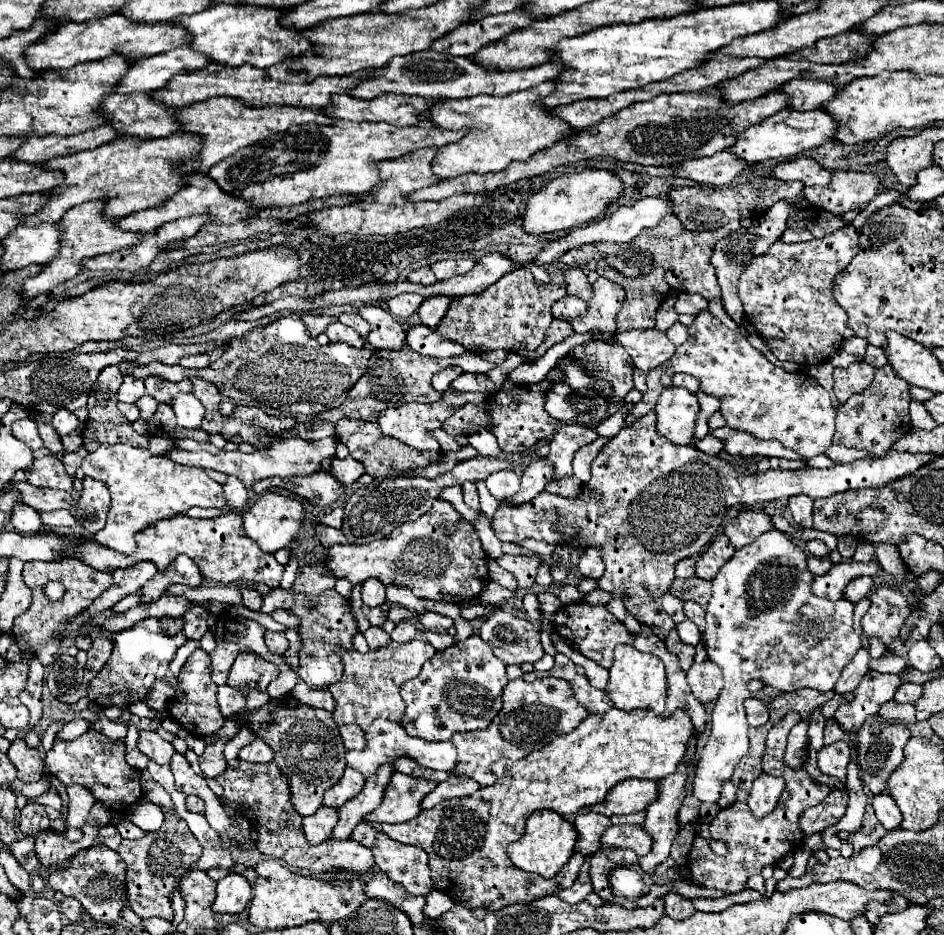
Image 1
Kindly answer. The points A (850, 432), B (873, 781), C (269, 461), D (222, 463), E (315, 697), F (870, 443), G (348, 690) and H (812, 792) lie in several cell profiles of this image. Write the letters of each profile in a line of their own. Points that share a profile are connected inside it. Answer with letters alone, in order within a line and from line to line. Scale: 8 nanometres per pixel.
A F
B
C D
E
G
H

